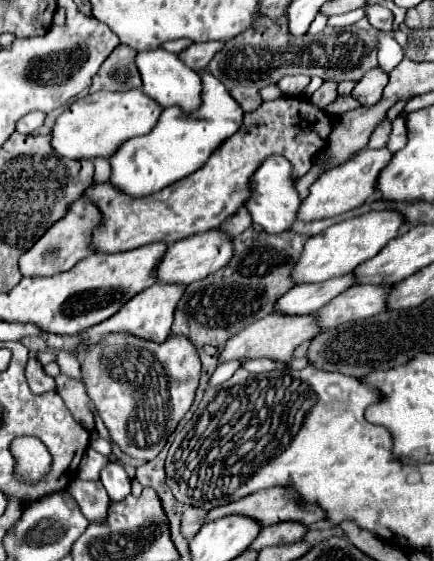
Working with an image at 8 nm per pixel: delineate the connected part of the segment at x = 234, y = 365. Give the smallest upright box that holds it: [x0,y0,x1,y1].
[210,359,242,385]

